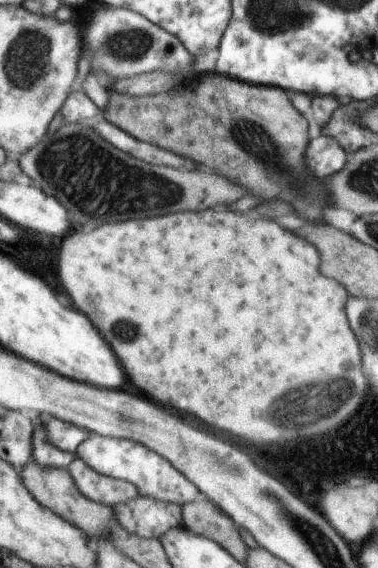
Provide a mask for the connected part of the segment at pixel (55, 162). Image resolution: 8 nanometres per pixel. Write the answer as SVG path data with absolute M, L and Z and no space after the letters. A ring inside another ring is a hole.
M64 122L51 130L40 145L35 145L19 160L23 173L30 175L48 195L56 197L72 217L76 211L84 211L96 225L136 217L144 219L168 213L202 211L216 205L236 203L249 195L242 184L212 169L176 169L135 158L106 141L93 130L92 124L80 122Z

